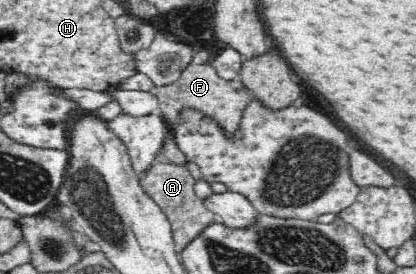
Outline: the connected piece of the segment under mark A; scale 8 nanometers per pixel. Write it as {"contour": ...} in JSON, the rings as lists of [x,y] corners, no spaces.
{"contour":[[[163,159],[155,162],[146,173],[140,176],[141,185],[146,193],[160,206],[171,223],[173,239],[177,252],[183,251],[190,240],[210,223],[217,221],[216,215],[206,209],[202,200],[196,195],[195,179],[184,164],[173,164]]]}

